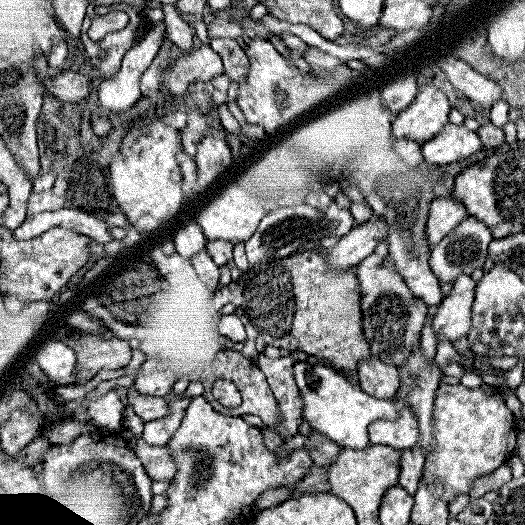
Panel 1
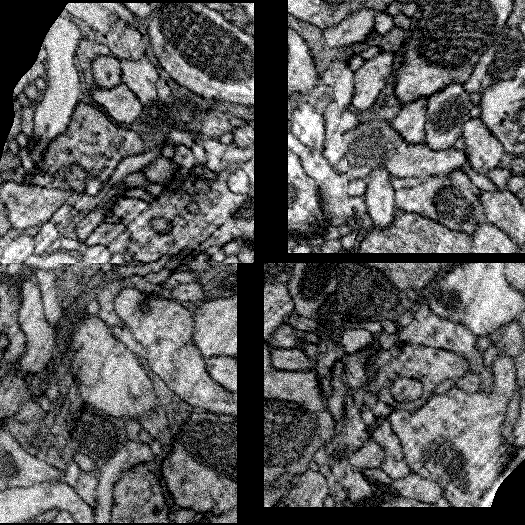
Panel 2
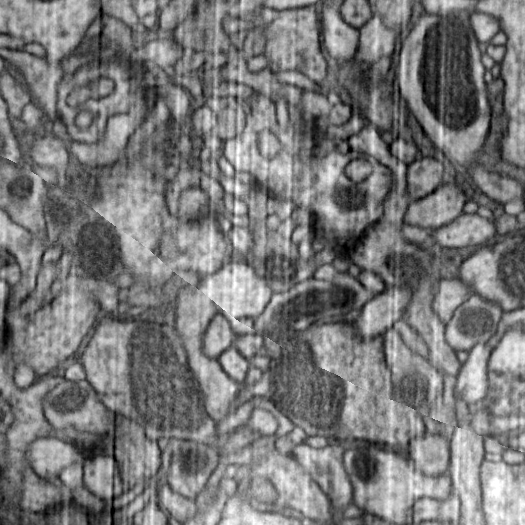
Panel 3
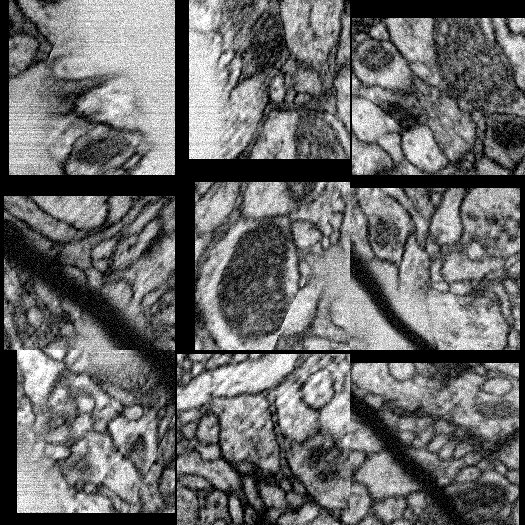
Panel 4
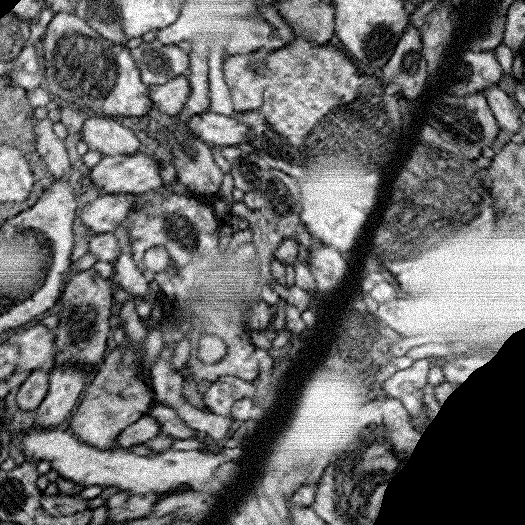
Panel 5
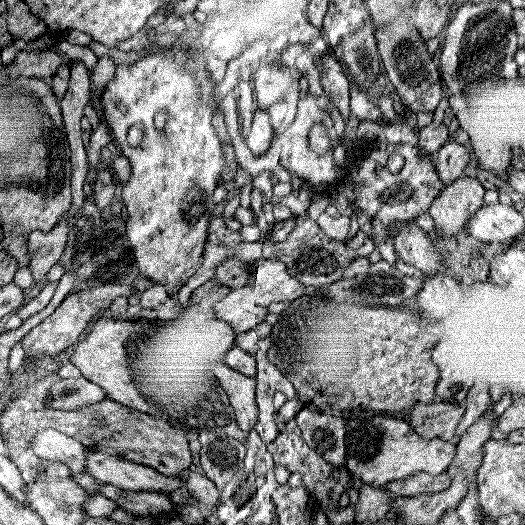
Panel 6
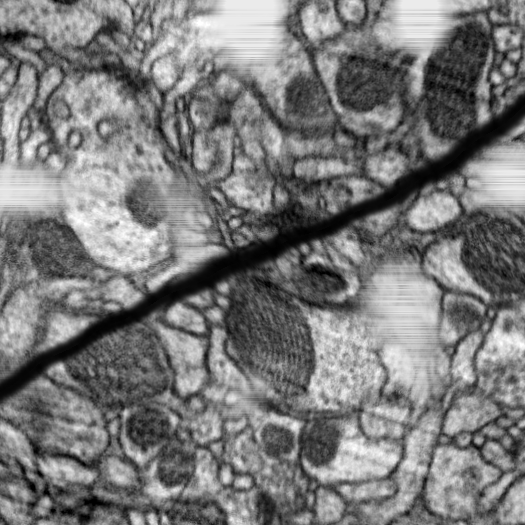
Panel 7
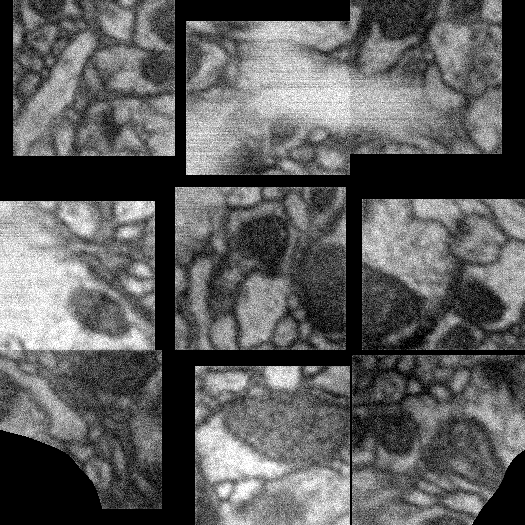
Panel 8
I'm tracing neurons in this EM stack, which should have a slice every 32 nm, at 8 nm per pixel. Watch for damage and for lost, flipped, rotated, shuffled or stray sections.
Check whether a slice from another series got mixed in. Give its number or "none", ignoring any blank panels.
none

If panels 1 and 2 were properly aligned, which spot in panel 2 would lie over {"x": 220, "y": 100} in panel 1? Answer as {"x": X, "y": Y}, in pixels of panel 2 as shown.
{"x": 108, "y": 265}

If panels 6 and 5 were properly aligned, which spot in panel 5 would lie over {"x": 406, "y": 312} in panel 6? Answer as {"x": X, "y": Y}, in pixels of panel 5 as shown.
{"x": 250, "y": 143}

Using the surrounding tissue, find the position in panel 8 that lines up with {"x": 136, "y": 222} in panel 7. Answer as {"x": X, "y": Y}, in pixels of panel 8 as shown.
{"x": 116, "y": 337}

